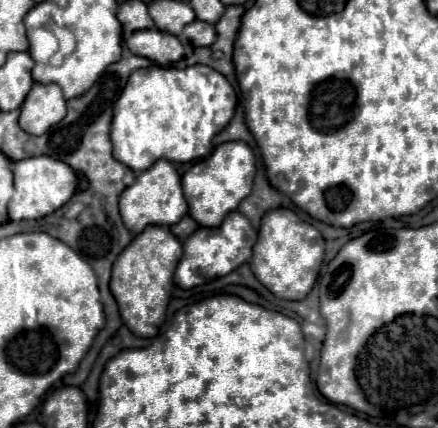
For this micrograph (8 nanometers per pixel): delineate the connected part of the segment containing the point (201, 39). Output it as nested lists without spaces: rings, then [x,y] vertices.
[[[198,19],[190,23],[179,35],[181,43],[185,47],[210,47],[216,39],[216,29],[210,23],[200,23]]]

